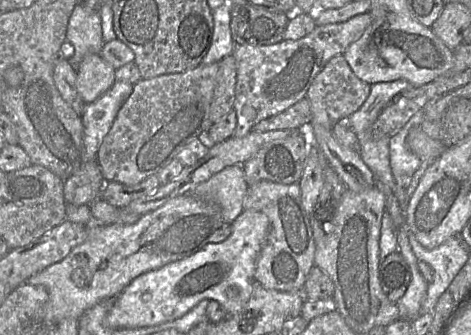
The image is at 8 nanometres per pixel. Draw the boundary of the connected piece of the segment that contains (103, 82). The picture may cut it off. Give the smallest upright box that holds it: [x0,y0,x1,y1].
[76,54,116,102]

